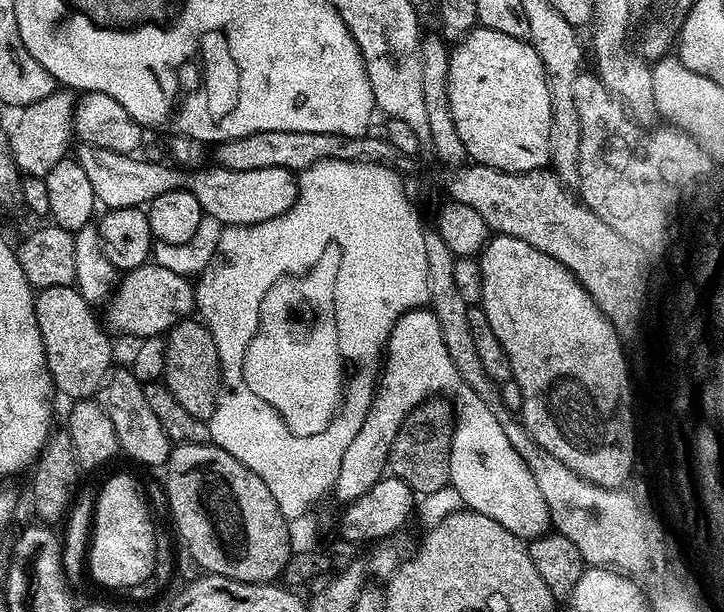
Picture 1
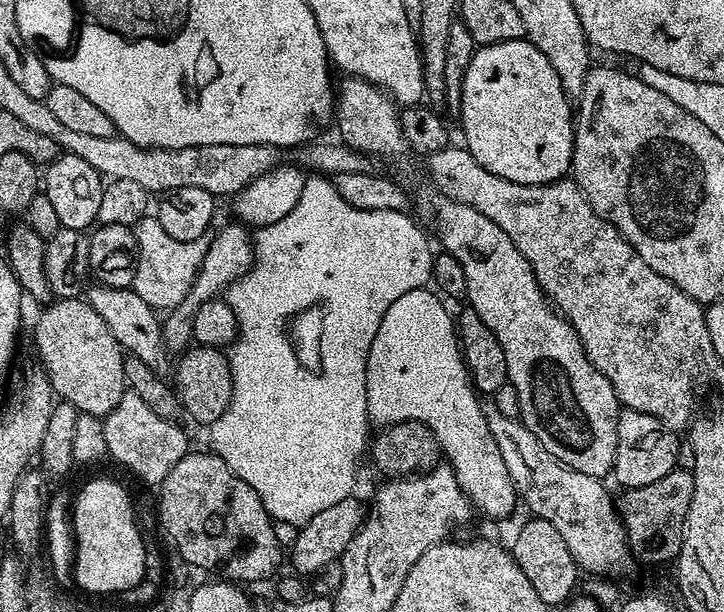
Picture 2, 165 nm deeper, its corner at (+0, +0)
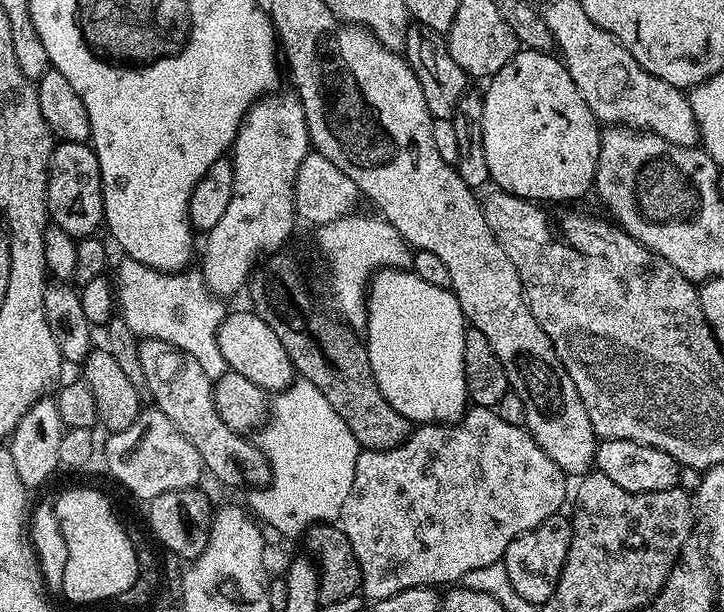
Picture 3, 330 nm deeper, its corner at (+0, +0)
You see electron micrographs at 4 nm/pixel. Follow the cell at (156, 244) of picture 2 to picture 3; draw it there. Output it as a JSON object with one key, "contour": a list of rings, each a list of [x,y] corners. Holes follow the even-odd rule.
{"contour":[[[137,260],[121,261],[116,268],[116,280],[114,276],[114,300],[126,326],[138,338],[170,342],[170,346],[190,354],[206,370],[206,378],[213,381],[222,378],[229,367],[222,358],[216,335],[226,315],[225,301],[209,292],[201,273],[196,270],[159,272]]]}

